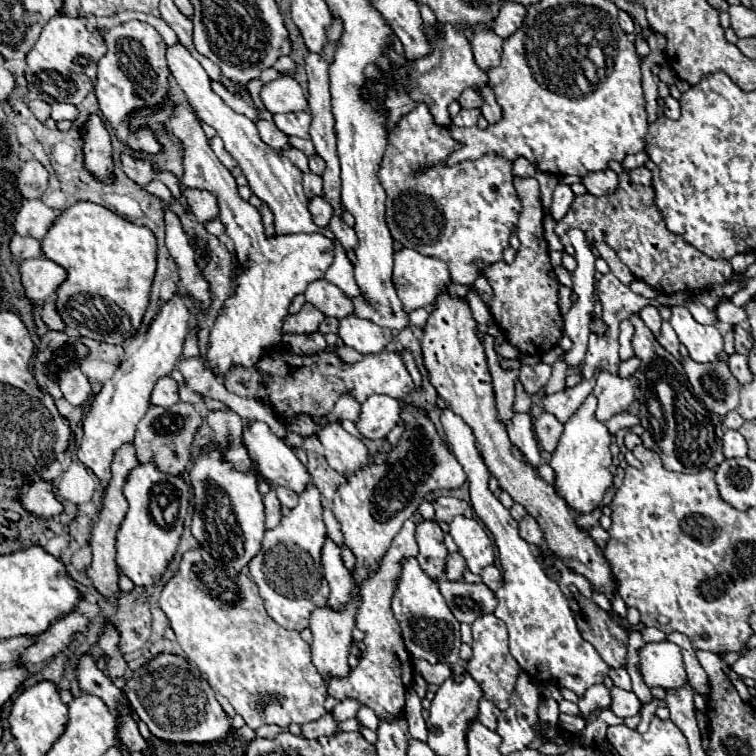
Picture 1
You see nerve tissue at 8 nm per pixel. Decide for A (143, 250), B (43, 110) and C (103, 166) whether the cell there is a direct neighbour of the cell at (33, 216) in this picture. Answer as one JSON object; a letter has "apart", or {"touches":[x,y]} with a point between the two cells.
{"A":{"touches":[52,225]},"B":"apart","C":"apart"}

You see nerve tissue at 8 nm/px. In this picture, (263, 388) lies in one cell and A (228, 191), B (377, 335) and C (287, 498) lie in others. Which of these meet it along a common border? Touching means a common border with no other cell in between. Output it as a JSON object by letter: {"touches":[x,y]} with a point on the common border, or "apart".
{"A":{"touches":[250,366]},"B":{"touches":[375,353]},"C":"apart"}

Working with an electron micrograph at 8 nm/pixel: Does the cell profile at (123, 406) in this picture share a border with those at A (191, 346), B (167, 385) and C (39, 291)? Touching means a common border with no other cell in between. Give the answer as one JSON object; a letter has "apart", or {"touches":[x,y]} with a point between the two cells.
{"A":{"touches":[184,340]},"B":{"touches":[154,386]},"C":"apart"}

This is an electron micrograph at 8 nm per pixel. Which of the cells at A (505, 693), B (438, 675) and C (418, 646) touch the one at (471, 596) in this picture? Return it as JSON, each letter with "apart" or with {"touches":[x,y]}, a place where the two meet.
{"A":{"touches":[480,617]},"B":"apart","C":{"touches":[446,603]}}

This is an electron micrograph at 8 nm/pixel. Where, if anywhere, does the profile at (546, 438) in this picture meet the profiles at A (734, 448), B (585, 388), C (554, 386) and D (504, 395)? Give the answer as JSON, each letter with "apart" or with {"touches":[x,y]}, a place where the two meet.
{"A":"apart","B":{"touches":[554,416]},"C":"apart","D":"apart"}

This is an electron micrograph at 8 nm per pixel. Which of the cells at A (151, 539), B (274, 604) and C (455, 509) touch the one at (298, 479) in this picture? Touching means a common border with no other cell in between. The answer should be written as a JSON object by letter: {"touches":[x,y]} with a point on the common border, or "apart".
{"A":"apart","B":{"touches":[305,489]},"C":"apart"}

